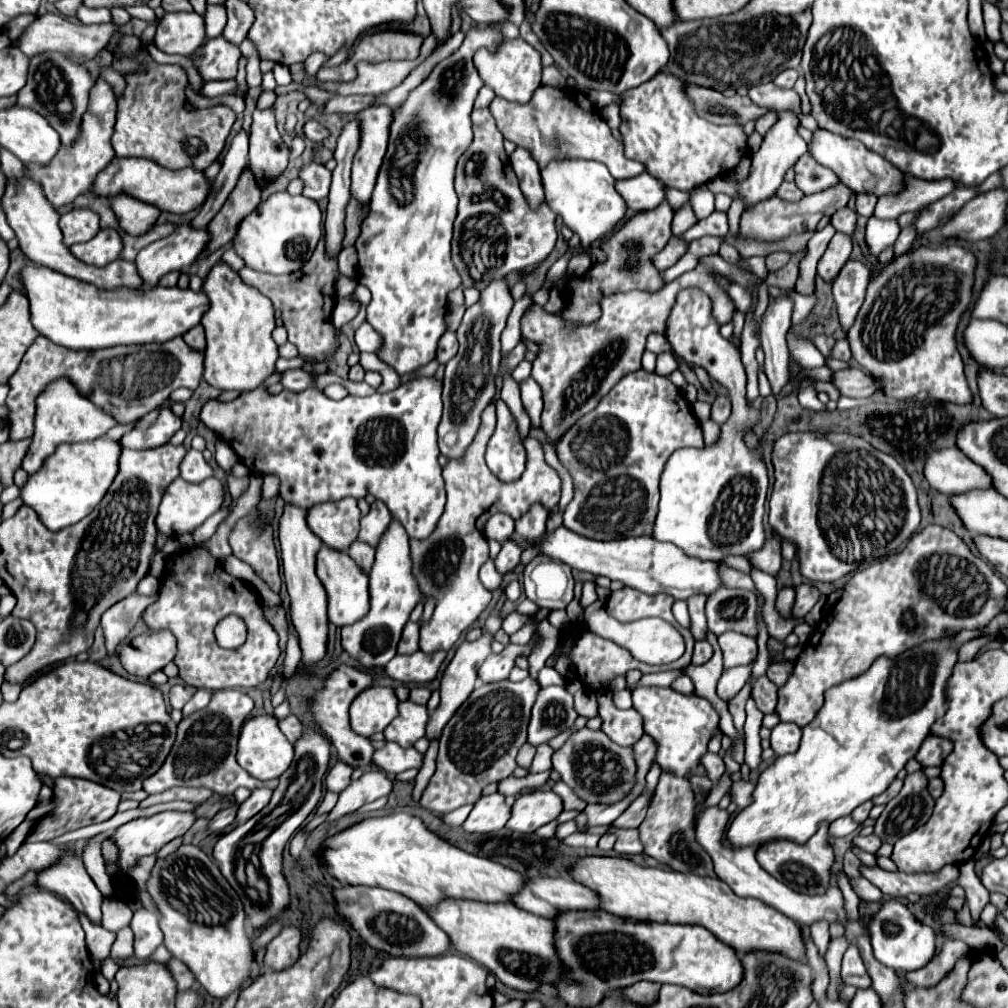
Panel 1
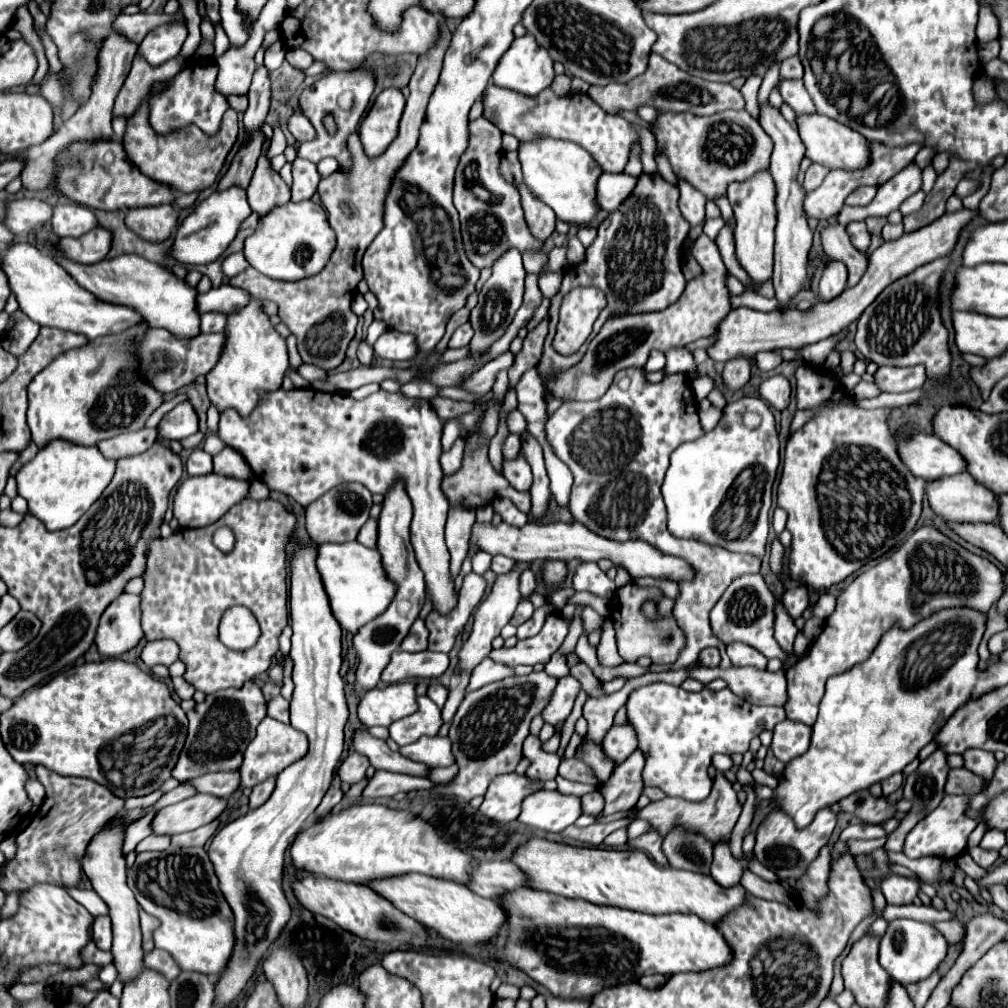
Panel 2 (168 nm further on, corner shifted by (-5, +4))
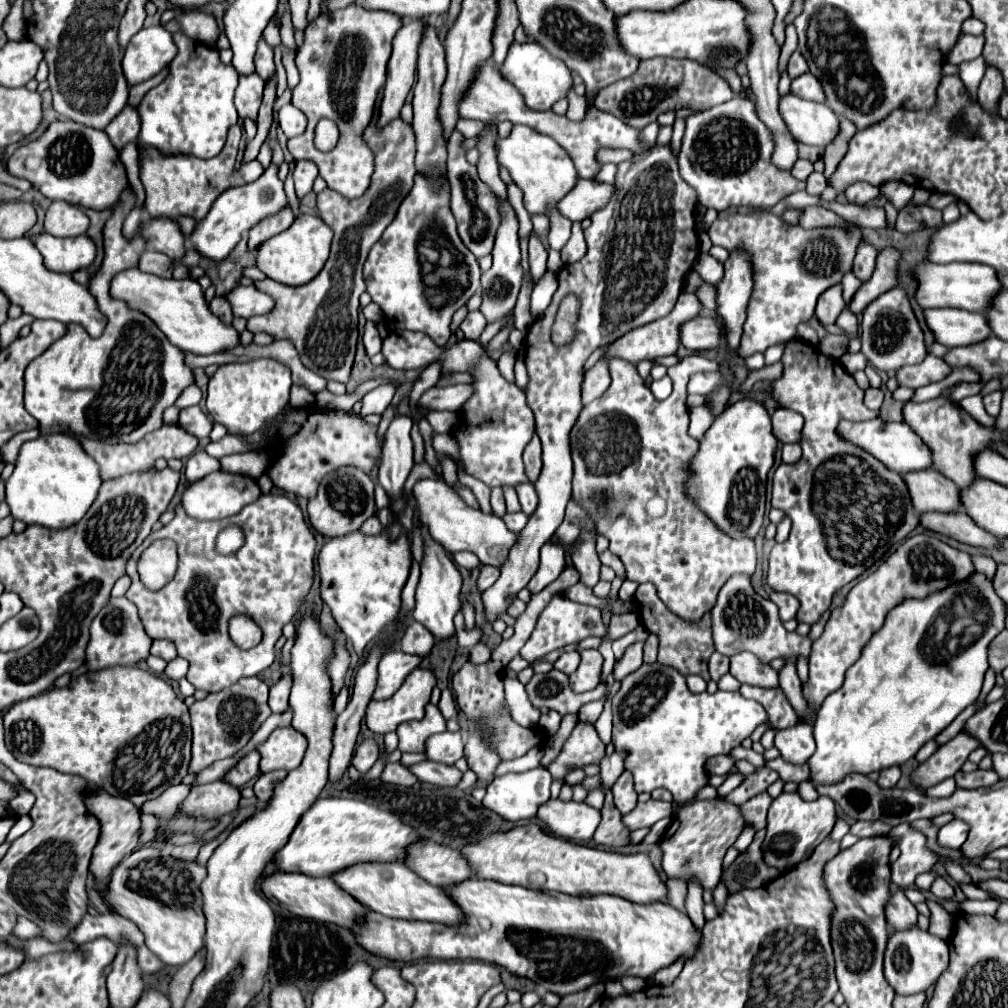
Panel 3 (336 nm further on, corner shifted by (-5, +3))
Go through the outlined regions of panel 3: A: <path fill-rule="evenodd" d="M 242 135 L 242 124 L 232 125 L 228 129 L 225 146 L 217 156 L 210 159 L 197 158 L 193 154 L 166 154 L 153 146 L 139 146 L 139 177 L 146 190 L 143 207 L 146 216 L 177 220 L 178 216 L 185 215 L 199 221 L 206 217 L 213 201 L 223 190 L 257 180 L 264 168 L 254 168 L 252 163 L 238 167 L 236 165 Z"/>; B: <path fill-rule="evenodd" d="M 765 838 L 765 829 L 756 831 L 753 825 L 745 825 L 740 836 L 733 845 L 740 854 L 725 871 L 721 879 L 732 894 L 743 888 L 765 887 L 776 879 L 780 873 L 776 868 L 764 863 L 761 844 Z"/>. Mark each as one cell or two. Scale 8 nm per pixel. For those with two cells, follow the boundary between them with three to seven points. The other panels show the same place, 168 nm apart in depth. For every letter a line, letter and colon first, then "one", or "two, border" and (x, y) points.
A: one
B: two, border (757, 831), (747, 850), (740, 853)

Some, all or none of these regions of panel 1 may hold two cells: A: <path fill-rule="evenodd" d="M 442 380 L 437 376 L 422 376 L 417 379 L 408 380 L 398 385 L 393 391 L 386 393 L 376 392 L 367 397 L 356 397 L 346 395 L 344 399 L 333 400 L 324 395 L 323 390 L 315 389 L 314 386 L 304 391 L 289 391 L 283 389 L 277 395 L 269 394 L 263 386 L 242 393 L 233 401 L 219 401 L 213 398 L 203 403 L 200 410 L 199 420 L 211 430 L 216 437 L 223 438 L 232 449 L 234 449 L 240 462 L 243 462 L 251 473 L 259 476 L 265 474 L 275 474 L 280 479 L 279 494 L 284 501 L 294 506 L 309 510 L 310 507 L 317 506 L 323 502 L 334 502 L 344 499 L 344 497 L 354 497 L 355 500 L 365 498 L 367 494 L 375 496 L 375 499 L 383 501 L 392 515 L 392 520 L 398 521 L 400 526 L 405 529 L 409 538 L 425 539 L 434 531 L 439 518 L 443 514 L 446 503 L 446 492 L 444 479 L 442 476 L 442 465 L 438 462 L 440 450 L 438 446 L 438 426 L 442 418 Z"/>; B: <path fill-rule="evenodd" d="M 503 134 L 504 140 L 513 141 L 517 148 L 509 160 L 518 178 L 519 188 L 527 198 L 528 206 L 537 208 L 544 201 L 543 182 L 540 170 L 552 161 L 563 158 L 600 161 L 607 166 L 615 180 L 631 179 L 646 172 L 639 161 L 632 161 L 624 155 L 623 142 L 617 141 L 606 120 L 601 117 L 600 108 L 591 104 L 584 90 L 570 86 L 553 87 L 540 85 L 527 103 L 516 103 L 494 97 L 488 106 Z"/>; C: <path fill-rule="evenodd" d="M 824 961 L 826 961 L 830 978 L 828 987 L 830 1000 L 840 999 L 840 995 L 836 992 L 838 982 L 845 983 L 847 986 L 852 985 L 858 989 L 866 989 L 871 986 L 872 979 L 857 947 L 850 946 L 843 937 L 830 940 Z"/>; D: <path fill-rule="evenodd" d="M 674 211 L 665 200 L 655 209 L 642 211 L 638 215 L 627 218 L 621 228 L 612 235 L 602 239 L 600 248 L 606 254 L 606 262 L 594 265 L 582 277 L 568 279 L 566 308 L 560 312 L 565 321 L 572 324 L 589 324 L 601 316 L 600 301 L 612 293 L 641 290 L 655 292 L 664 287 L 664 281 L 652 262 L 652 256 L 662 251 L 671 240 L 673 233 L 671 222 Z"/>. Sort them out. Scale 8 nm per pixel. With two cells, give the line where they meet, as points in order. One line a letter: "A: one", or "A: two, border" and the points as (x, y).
A: one
B: two, border (517, 146), (522, 146), (540, 169)
C: two, border (849, 945), (841, 958), (839, 978), (842, 981)
D: one

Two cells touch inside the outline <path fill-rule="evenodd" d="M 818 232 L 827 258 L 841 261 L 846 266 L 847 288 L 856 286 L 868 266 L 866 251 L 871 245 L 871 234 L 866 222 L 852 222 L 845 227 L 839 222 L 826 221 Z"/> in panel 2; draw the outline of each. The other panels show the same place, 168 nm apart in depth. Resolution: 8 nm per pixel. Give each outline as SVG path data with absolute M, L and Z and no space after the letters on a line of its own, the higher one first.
M826 221L820 225L818 232L827 258L841 261L846 266L847 288L856 286L867 271L867 255L860 254L860 251L852 246L846 227L839 222Z
M852 222L846 226L846 231L852 246L860 251L860 254L866 254L871 245L871 234L868 232L866 222Z

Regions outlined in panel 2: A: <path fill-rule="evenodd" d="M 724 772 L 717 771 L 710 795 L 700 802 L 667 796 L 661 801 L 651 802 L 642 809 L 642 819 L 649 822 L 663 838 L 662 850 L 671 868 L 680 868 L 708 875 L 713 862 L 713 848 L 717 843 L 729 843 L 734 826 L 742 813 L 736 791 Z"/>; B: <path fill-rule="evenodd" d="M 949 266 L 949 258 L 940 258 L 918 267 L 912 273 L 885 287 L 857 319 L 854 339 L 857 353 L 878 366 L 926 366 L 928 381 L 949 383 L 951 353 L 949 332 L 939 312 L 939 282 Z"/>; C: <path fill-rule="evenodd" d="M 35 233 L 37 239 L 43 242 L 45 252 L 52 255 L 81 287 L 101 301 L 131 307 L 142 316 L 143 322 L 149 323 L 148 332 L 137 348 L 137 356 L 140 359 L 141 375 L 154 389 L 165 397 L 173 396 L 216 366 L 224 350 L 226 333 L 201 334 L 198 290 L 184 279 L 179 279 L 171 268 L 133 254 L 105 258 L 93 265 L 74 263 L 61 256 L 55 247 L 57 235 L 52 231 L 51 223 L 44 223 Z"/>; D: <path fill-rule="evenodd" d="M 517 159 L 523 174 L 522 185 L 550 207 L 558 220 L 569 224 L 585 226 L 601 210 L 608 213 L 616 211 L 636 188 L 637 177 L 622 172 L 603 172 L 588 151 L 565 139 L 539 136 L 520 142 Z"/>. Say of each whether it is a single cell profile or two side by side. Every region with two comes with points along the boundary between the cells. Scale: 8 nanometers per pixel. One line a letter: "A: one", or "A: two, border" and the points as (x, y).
A: two, border (664, 838), (670, 831), (680, 827), (685, 831), (700, 834), (713, 846)
B: one
C: two, border (149, 328), (165, 328), (174, 336), (183, 339), (201, 334)
D: two, border (602, 171), (595, 183), (594, 196), (595, 203), (601, 209)

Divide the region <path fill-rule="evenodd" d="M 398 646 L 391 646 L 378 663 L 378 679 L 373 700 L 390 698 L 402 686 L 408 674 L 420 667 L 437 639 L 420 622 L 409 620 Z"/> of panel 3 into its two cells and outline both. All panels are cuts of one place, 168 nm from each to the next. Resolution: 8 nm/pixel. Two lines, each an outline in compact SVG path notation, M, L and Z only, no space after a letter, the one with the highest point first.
M409 620L406 623L408 626L399 641L399 650L406 654L426 657L432 651L437 639L420 622Z
M391 646L378 663L378 679L373 694L373 700L390 698L402 686L408 674L420 667L425 656L410 655Z

